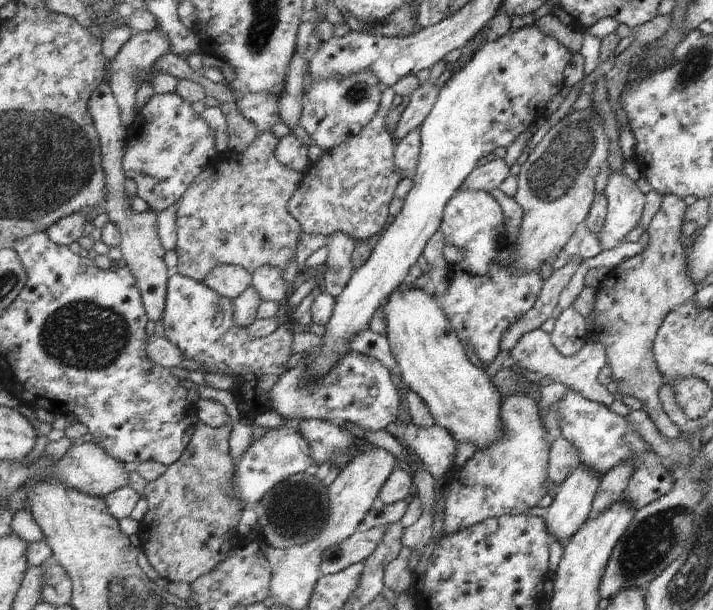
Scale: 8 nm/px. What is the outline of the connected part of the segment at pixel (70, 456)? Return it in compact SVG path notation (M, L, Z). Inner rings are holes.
M73 440L70 449L54 468L58 481L81 492L105 498L108 494L129 486L129 470L125 462L112 457L105 448L95 441Z

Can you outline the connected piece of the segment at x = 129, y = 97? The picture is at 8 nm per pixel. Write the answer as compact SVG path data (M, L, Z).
M157 28L154 31L136 32L119 51L119 54L109 63L108 82L122 110L121 118L125 128L129 128L138 113L136 94L142 83L142 72L149 71L164 54L171 53L171 43L166 34Z

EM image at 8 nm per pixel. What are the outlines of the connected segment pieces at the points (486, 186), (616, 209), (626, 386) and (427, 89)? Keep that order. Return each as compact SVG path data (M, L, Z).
M498 158L471 172L461 189L491 192L491 190L499 188L509 176L509 166L506 160Z
M615 171L610 173L604 195L608 198L608 215L599 238L603 248L609 250L621 246L625 236L640 226L647 199L638 182Z
M663 195L659 210L649 221L646 232L648 233L648 245L638 255L623 261L620 265L609 271L605 279L596 287L596 302L593 312L595 330L593 337L602 342L609 354L609 360L614 373L614 381L617 383L617 390L623 394L637 398L643 410L649 415L649 420L656 425L656 429L668 439L676 439L680 435L680 429L669 420L664 412L663 405L658 396L659 388L667 379L660 375L656 368L656 361L652 353L652 340L659 330L660 324L673 307L679 307L693 298L697 287L688 272L685 250L679 243L679 238L683 236L681 232L681 222L684 220L684 212L687 207L683 200L675 195Z
M425 82L413 92L393 131L394 138L402 141L410 132L417 130L426 121L439 95L440 88L437 87L437 82Z

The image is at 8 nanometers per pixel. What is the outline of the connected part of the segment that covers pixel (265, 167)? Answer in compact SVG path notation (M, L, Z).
M273 132L260 134L254 143L242 153L217 153L206 169L195 179L180 200L176 214L177 243L174 249L178 264L174 271L198 281L219 265L237 265L246 268L252 275L265 265L281 270L293 260L297 252L299 234L303 232L300 221L289 212L288 204L304 180L304 173L281 164L275 156L279 139Z

